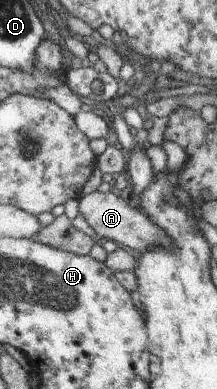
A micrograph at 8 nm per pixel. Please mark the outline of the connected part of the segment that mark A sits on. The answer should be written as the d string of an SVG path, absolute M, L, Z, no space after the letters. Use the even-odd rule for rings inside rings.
M92 192L77 198L77 213L94 231L98 242L111 240L113 243L126 247L135 254L143 252L154 246L162 246L171 250L171 242L165 237L164 232L151 222L139 209L135 209L126 203L126 199L107 192Z

